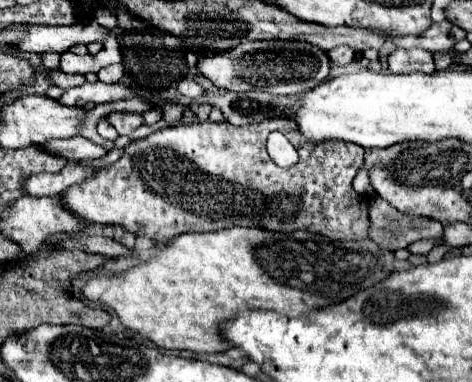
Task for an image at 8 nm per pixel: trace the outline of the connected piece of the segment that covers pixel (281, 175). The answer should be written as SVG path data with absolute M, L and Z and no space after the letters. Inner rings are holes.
M271 118L243 128L229 122L179 124L131 142L119 162L101 168L97 176L87 178L81 186L67 188L61 198L73 214L79 214L87 222L123 226L135 236L147 236L161 244L185 232L215 232L233 226L257 226L273 232L307 230L331 240L363 240L367 238L365 228L369 228L369 218L365 218L367 204L363 204L363 198L351 186L357 170L363 166L363 154L363 146L343 140L323 140L323 144L307 142L291 118ZM273 130L283 132L297 148L299 162L295 166L279 168L267 156L265 142ZM281 196L287 198L287 206L281 206Z

